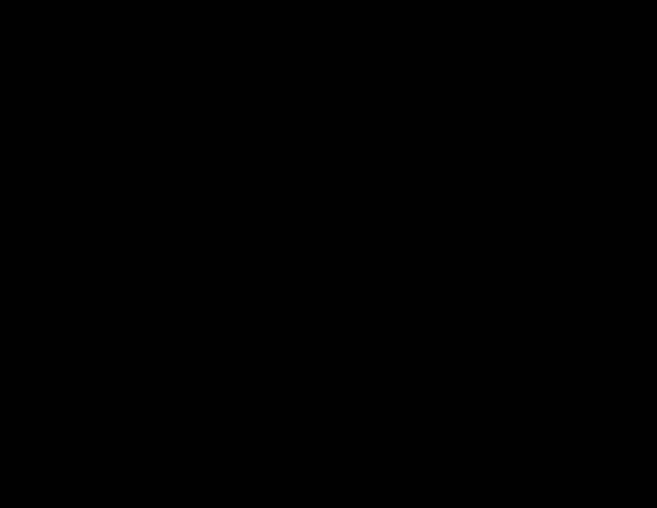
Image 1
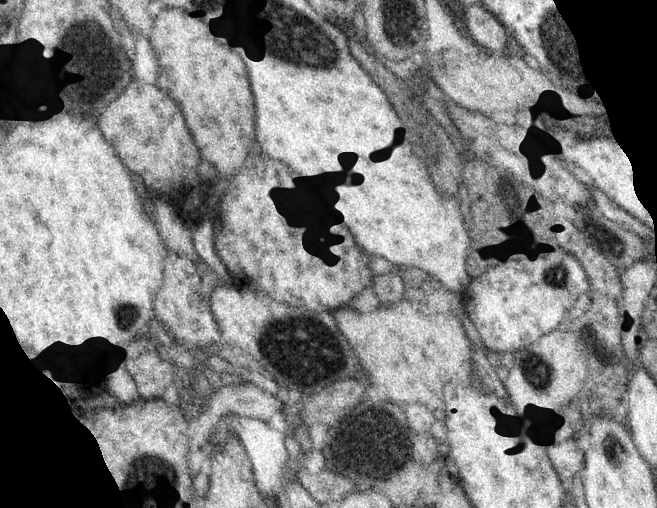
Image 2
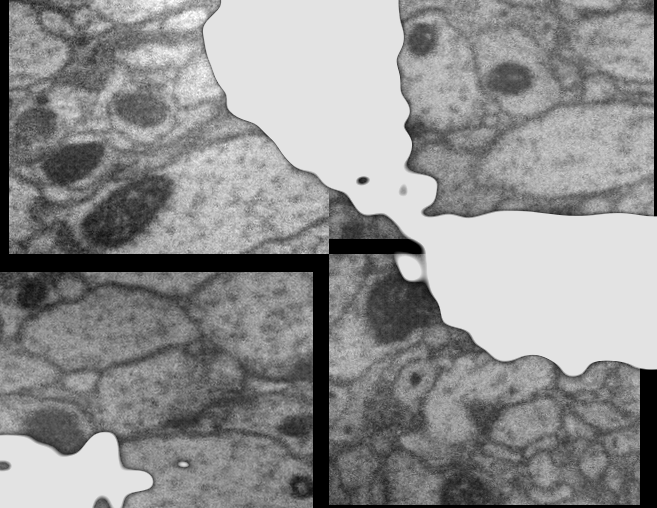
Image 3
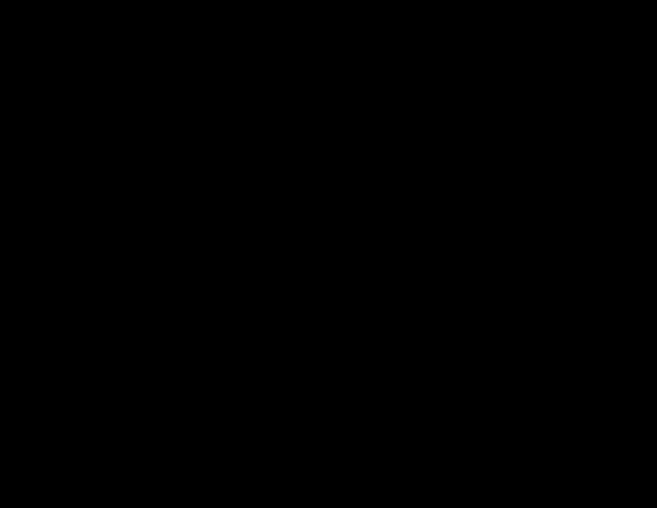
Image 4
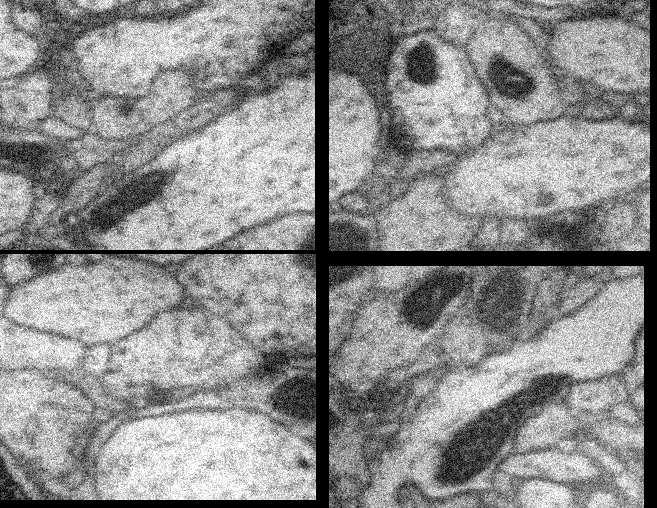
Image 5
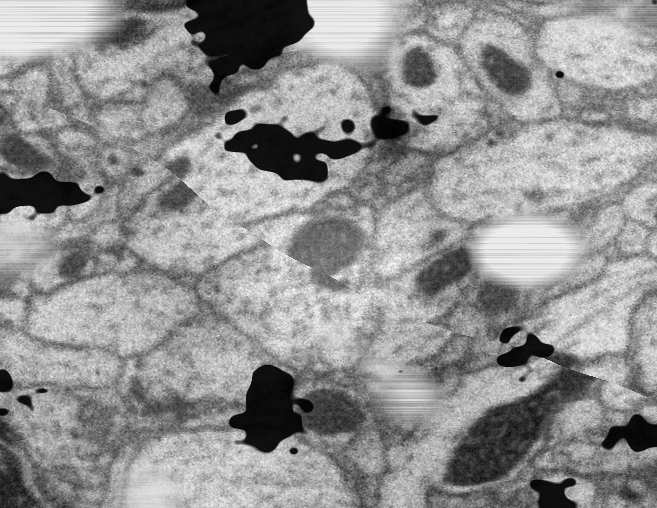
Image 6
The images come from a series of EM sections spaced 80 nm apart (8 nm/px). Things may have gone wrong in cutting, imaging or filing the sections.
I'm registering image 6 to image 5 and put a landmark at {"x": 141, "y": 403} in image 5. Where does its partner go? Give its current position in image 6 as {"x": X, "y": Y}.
{"x": 166, "y": 418}

